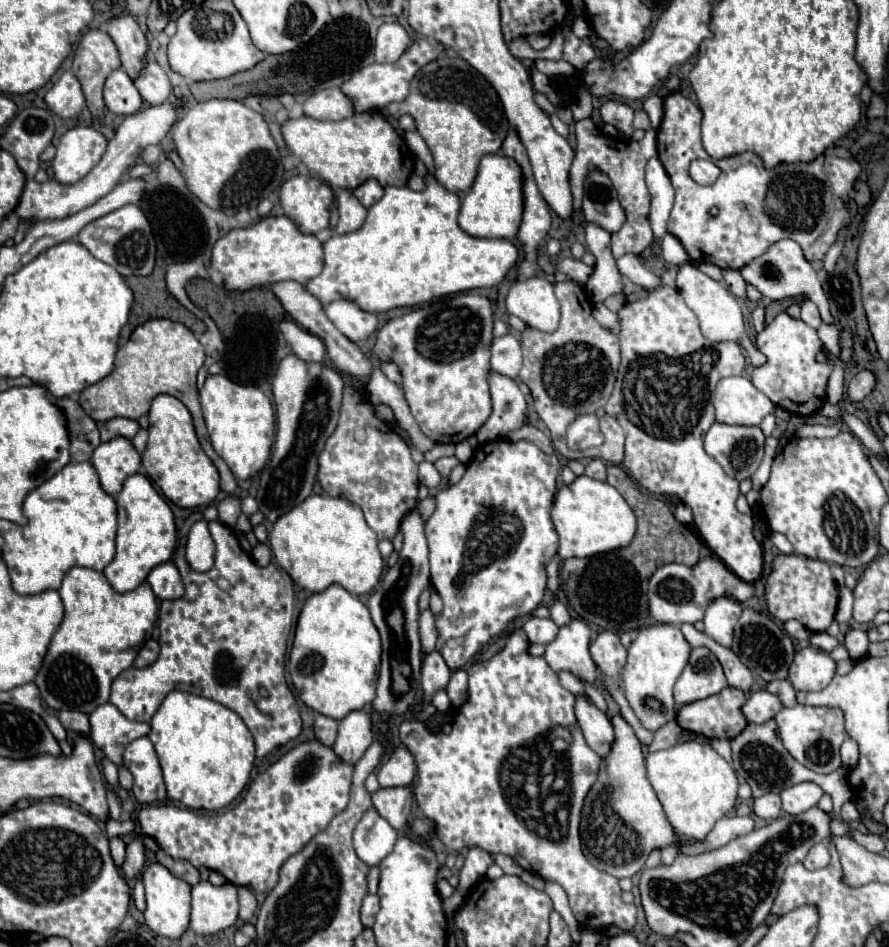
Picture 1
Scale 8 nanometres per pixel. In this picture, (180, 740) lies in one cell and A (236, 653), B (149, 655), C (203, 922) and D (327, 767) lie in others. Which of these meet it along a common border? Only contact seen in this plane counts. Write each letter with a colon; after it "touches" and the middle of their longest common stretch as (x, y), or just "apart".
A: touches (218, 703)
B: apart
C: apart
D: touches (241, 795)

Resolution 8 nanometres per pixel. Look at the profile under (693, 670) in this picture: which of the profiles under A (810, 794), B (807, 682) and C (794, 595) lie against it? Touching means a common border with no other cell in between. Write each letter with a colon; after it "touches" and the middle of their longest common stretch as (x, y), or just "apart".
A: apart
B: apart
C: apart

